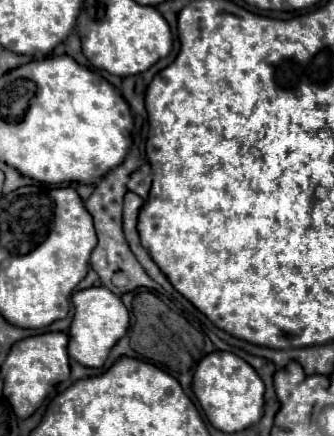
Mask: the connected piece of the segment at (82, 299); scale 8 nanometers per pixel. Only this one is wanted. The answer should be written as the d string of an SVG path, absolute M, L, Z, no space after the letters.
M89 287L73 293L71 297L75 315L69 329L69 357L79 361L85 367L101 367L111 351L111 347L127 333L129 311L123 305L121 297L109 291L107 287Z

